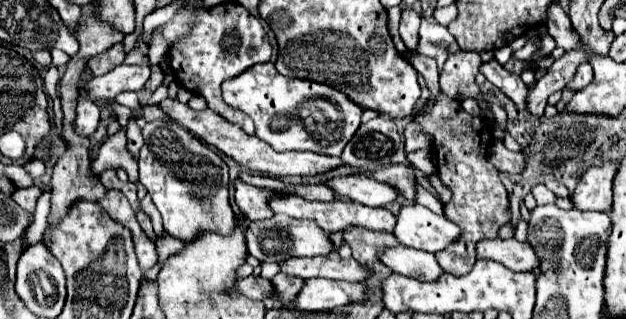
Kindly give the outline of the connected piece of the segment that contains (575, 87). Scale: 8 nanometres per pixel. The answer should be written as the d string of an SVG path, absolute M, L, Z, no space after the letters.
M583 63L581 67L577 67L577 73L575 73L575 77L569 81L569 85L567 85L567 89L571 89L571 91L581 91L585 85L589 85L593 81L593 69L591 69L591 65L589 63Z

